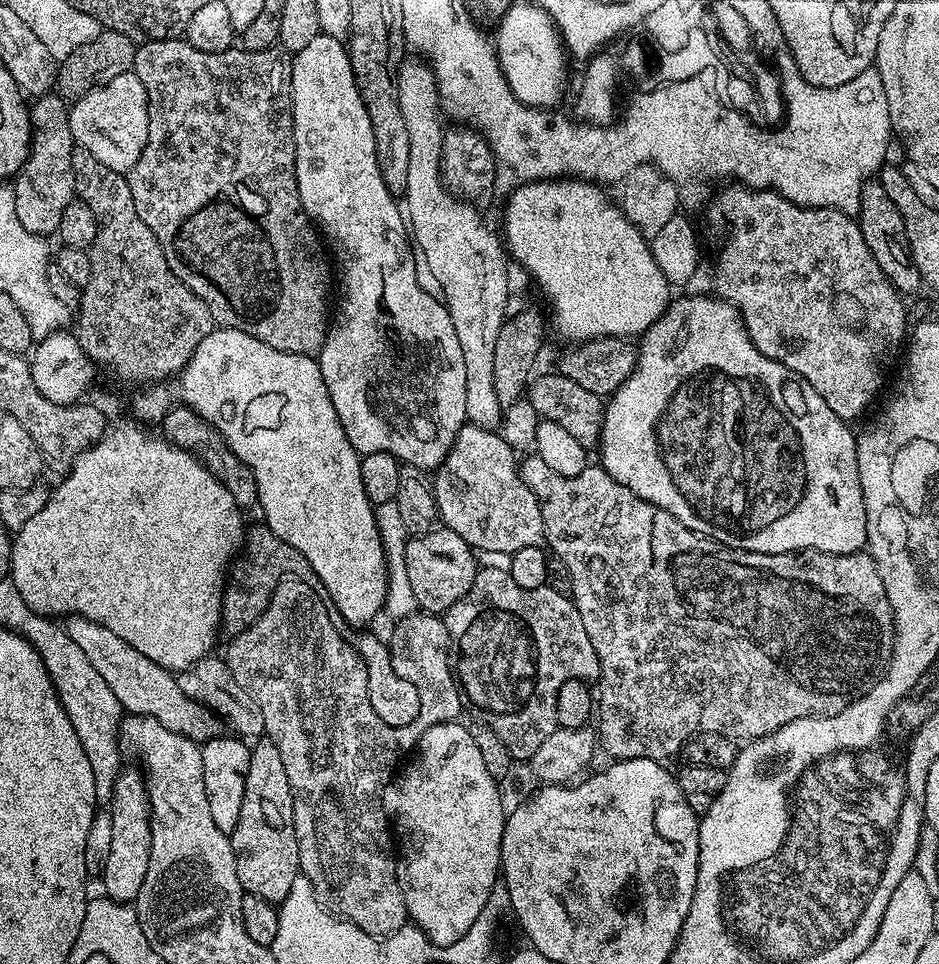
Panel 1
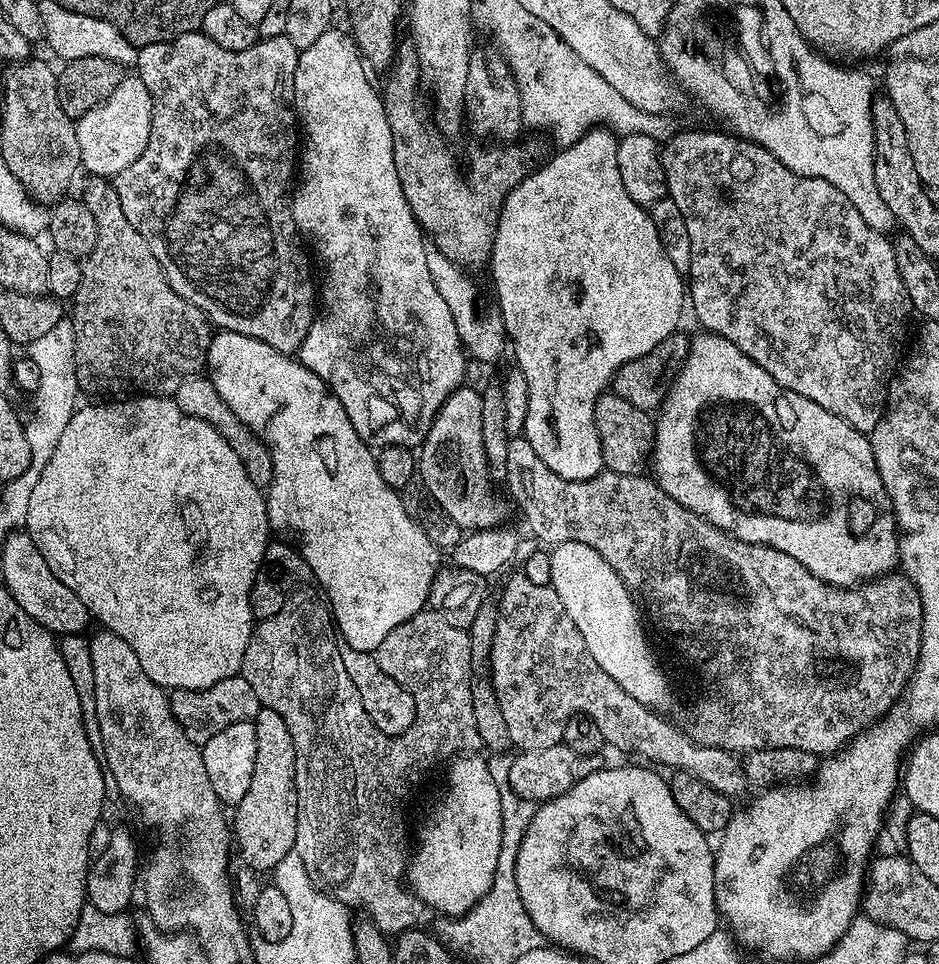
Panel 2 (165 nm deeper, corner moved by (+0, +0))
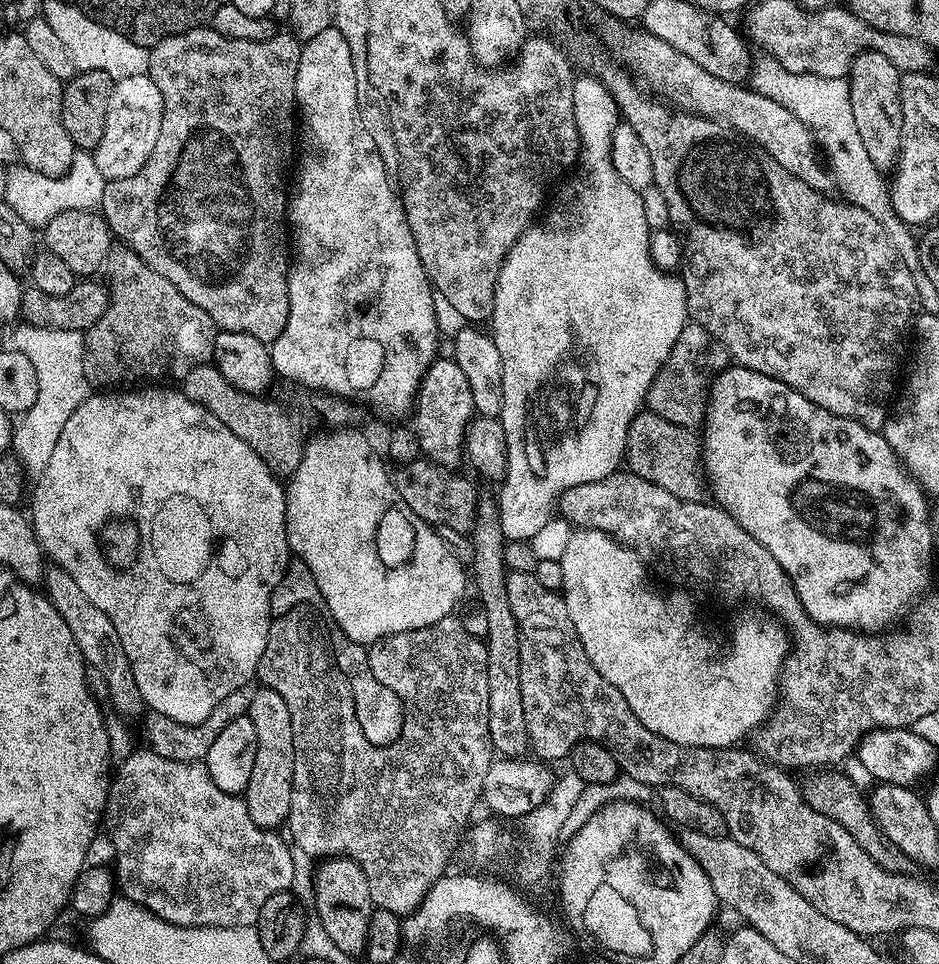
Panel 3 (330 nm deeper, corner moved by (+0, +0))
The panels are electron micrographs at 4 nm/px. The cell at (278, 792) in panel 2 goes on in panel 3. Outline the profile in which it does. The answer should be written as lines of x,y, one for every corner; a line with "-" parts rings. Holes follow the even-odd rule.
263,686
251,693
246,715
254,722
258,734
258,754
254,754
254,770
246,786
243,798
250,810
250,818
263,828
279,829
292,813
292,791
294,790
294,726
290,722
290,706
282,699
278,690

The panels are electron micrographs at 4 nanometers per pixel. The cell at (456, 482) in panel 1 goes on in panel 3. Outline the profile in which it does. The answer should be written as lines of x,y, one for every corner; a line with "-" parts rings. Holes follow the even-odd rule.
451,358
433,360
416,392
416,403
410,416
410,427
418,434
421,453
438,466
459,469
460,460
462,464
465,459
464,436
476,415
470,381
466,379
466,374
462,374
462,366
458,366

